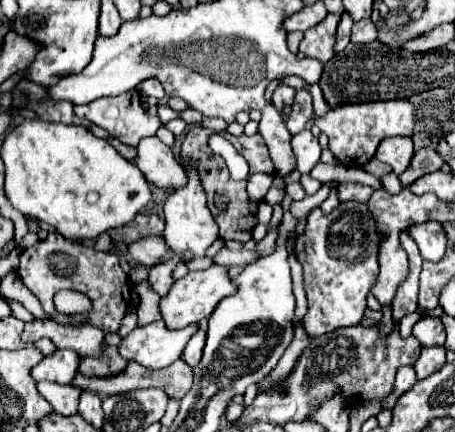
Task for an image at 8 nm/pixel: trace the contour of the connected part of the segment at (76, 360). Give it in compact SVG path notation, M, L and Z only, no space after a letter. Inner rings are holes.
M56 350L54 356L46 356L36 364L36 368L32 368L32 376L38 382L48 380L56 384L72 384L78 374L80 360L82 358L74 350Z

